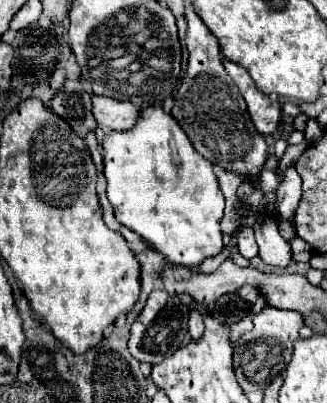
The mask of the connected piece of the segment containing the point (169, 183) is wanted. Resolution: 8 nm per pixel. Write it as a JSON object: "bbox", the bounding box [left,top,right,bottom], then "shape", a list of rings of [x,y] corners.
{"bbox":[104,107,224,267],"shape":[[[150,107],[142,111],[142,117],[138,117],[138,125],[134,125],[134,129],[130,129],[130,133],[108,133],[104,137],[104,177],[108,181],[108,199],[112,203],[114,209],[114,217],[128,229],[132,229],[134,233],[138,233],[156,253],[164,255],[172,265],[182,265],[182,267],[198,267],[204,259],[208,257],[216,257],[222,249],[222,229],[220,229],[220,219],[224,213],[224,195],[218,187],[218,179],[212,171],[210,161],[206,161],[204,157],[198,157],[198,153],[194,153],[194,147],[190,145],[190,139],[186,137],[186,133],[182,133],[180,125],[174,121],[172,115],[164,113],[162,107]]]}

